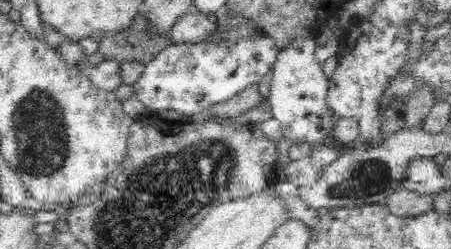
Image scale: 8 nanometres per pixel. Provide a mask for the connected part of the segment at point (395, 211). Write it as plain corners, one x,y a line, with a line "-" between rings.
401,187
387,197
385,204
393,215
416,216
431,211
433,201
430,194
422,195

